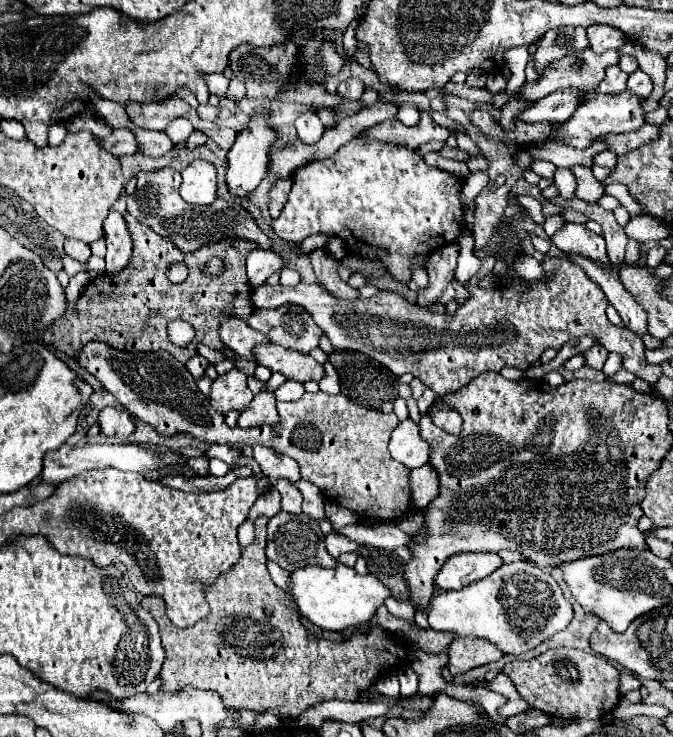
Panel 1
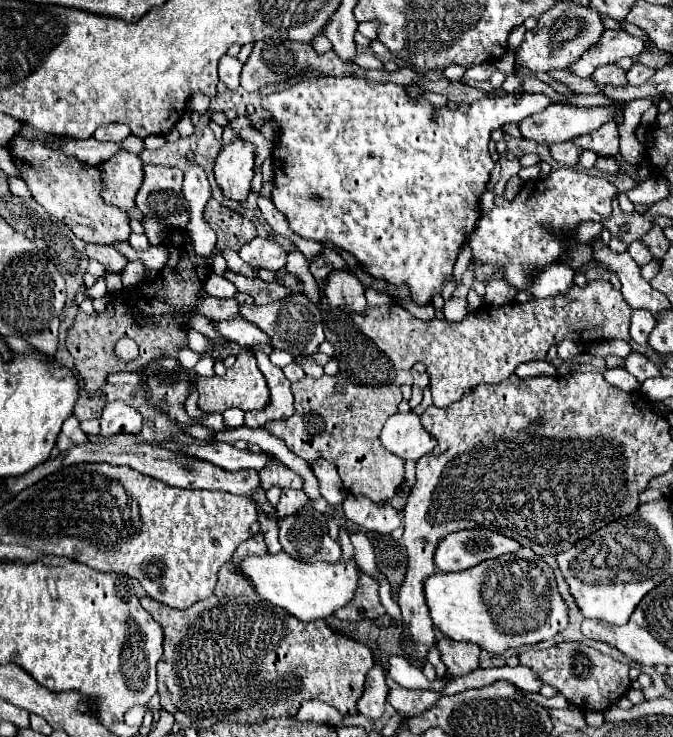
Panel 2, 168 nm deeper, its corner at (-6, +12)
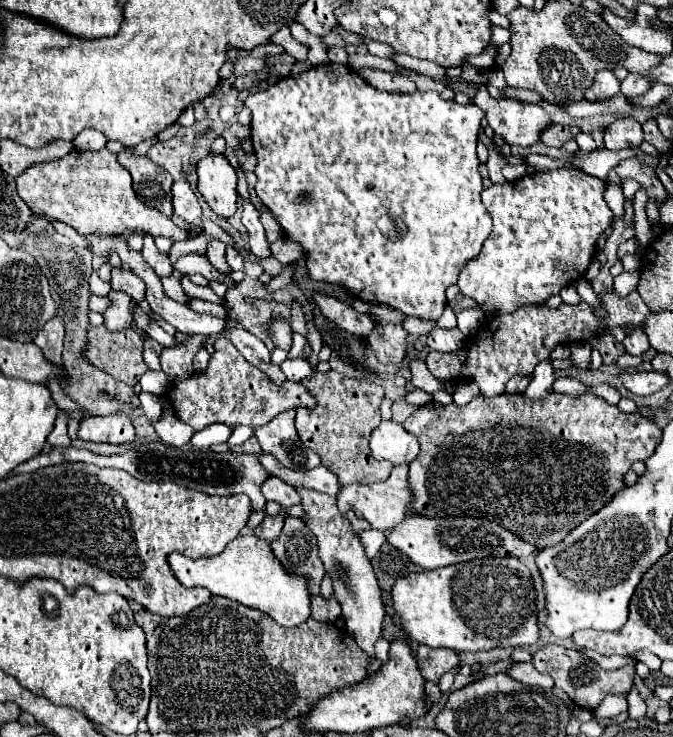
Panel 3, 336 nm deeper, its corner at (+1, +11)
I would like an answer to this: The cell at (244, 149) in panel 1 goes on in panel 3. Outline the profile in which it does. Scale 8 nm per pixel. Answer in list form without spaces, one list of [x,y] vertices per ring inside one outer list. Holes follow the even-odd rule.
[[[208,155],[200,161],[198,169],[198,191],[208,207],[218,217],[232,217],[236,213],[236,171],[230,167],[224,155]]]

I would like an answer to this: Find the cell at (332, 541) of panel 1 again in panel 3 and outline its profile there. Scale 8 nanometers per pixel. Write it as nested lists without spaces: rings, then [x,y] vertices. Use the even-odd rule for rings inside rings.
[[[396,465],[390,473],[390,477],[382,483],[374,485],[346,485],[338,497],[338,509],[346,515],[348,511],[354,511],[362,515],[374,529],[390,529],[396,523],[400,523],[406,513],[408,505],[412,503],[412,489],[408,485],[408,465]]]

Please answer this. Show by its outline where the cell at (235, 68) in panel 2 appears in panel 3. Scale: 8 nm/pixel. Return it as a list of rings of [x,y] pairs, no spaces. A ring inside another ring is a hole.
[[[244,57],[236,63],[236,69],[234,73],[236,75],[248,75],[248,73],[258,73],[258,71],[264,71],[266,69],[266,59],[260,59],[260,57]]]

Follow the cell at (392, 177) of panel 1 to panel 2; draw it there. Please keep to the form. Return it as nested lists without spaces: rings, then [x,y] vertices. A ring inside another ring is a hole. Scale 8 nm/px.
[[[309,76],[303,82],[291,86],[285,92],[277,92],[271,96],[263,98],[263,108],[267,108],[273,118],[279,122],[281,132],[277,138],[277,144],[273,148],[273,158],[275,158],[275,188],[273,188],[273,204],[277,206],[279,212],[285,214],[289,228],[299,234],[301,238],[309,240],[323,240],[329,242],[337,248],[343,248],[351,252],[375,278],[383,278],[391,284],[409,284],[413,300],[417,304],[429,304],[431,296],[441,290],[443,278],[453,272],[453,264],[457,260],[457,254],[461,246],[467,242],[469,234],[475,228],[477,218],[481,216],[479,210],[479,198],[485,192],[485,186],[489,182],[489,174],[493,170],[493,160],[487,150],[489,144],[489,134],[497,128],[501,128],[507,122],[519,122],[527,116],[533,116],[535,112],[541,112],[543,108],[549,108],[553,102],[545,94],[509,94],[509,96],[497,96],[497,98],[481,98],[469,106],[469,112],[463,114],[459,110],[441,110],[439,118],[433,122],[431,112],[433,106],[429,100],[421,102],[411,102],[407,98],[407,92],[403,86],[397,84],[379,84],[379,82],[367,82],[363,78],[333,78],[333,76]]]

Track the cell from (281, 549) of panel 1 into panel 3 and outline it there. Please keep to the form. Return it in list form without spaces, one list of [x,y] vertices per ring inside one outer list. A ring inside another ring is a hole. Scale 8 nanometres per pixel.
[[[286,517],[280,537],[272,543],[272,555],[280,565],[292,573],[302,575],[308,581],[310,597],[320,595],[320,581],[324,577],[324,565],[318,559],[316,537],[304,525],[304,521]]]

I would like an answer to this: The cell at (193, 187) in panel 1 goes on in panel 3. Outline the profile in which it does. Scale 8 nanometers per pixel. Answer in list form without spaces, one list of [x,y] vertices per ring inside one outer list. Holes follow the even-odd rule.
[[[176,181],[172,185],[172,211],[174,215],[184,217],[192,225],[192,235],[198,237],[202,229],[202,211],[194,191],[190,189],[188,181]]]

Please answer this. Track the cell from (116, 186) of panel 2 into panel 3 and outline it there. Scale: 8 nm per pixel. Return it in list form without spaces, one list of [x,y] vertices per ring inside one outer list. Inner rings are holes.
[[[108,149],[78,151],[68,155],[30,165],[22,177],[16,179],[18,195],[30,205],[34,215],[44,215],[54,221],[62,221],[76,229],[76,233],[88,237],[130,237],[130,235],[164,235],[174,241],[188,241],[188,231],[172,223],[170,217],[156,209],[142,205],[132,189],[128,171],[118,163],[118,157]]]

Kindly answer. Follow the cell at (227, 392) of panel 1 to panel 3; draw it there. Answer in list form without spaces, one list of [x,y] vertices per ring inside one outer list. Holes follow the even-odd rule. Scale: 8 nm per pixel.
[[[218,337],[214,341],[214,349],[216,351],[212,353],[206,371],[172,383],[164,393],[178,419],[188,423],[194,431],[200,431],[212,423],[224,423],[232,429],[238,425],[260,427],[286,409],[316,407],[316,399],[302,383],[272,383],[260,369],[250,365],[226,337]]]

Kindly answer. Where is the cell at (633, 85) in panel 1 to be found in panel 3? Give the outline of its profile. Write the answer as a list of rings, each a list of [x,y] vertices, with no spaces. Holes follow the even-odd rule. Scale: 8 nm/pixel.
[[[628,73],[626,79],[622,81],[622,95],[624,97],[638,97],[644,95],[650,89],[650,79],[638,77],[634,73]]]

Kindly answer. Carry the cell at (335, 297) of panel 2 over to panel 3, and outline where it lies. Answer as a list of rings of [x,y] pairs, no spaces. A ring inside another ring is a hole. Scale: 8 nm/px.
[[[314,293],[312,301],[316,303],[316,307],[320,309],[320,313],[326,319],[330,319],[340,329],[344,329],[344,331],[348,331],[348,333],[352,333],[356,337],[366,339],[368,333],[372,333],[372,329],[374,329],[374,321],[366,313],[358,313],[350,305],[338,301],[338,299],[330,297],[330,295]]]

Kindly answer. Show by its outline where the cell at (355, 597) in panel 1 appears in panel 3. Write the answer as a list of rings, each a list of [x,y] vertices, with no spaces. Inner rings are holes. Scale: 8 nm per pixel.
[[[254,535],[236,537],[230,541],[224,553],[208,559],[188,559],[180,553],[170,553],[168,565],[184,587],[206,587],[212,595],[238,601],[246,607],[270,615],[282,627],[298,627],[310,617],[310,595],[306,579],[284,573],[282,565],[272,557],[268,543],[256,539]]]

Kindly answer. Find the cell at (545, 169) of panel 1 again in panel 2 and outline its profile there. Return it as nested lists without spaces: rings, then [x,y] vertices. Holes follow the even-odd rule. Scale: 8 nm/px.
[[[567,140],[567,142],[555,142],[555,144],[549,146],[549,152],[551,152],[551,156],[553,156],[561,166],[571,168],[571,166],[577,164],[577,158],[579,158],[579,154],[581,154],[581,146],[575,144],[575,142],[571,142],[571,140]]]

